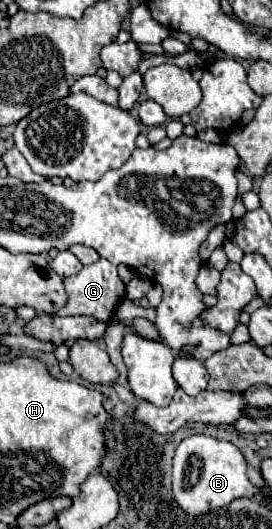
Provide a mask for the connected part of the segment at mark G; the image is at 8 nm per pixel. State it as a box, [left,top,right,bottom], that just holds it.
[56,259,126,319]

